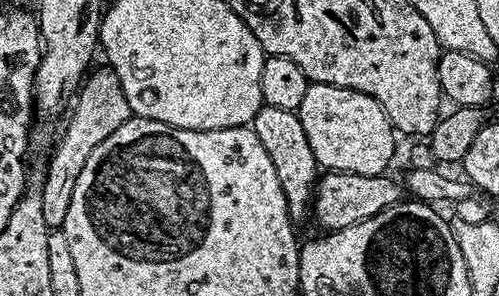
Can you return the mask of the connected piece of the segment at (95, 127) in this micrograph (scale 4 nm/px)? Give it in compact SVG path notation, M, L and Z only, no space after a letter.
M110 67L93 68L85 76L67 114L68 126L64 134L59 134L50 156L47 158L48 170L44 173L44 185L39 186L42 195L42 216L46 219L49 230L63 230L66 211L70 211L70 199L74 199L74 186L78 184L78 175L82 175L82 167L86 167L86 159L94 155L94 147L102 143L122 123L133 116L130 103L126 103L126 95L122 91L122 83L118 75Z

